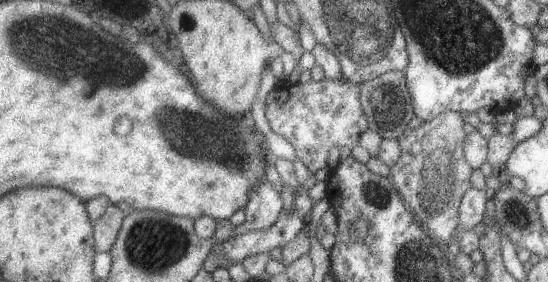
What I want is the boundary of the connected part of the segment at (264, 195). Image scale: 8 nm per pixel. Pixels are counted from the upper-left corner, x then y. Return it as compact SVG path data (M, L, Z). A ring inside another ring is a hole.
M265 177L250 190L249 202L244 210L245 222L233 229L229 240L275 224L279 213L283 210L283 198Z

